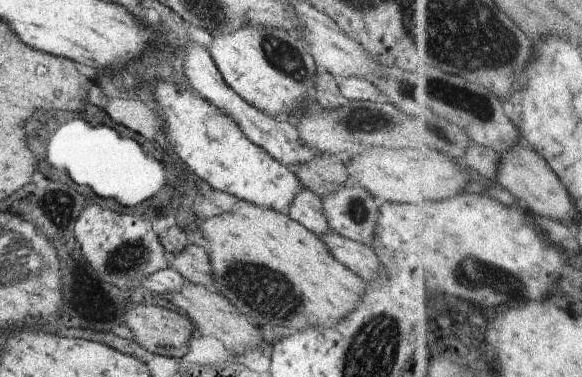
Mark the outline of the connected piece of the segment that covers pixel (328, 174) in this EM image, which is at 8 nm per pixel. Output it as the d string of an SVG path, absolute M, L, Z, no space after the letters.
M324 152L294 171L304 187L321 199L335 193L340 186L350 183L350 172L339 154Z

